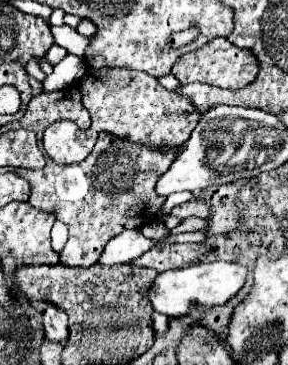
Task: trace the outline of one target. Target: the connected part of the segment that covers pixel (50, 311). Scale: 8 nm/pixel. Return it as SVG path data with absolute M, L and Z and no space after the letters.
M46 301L42 319L44 319L46 339L58 341L58 343L66 341L66 337L68 337L68 315L66 315L66 311L62 311L56 305L52 305L52 303Z

